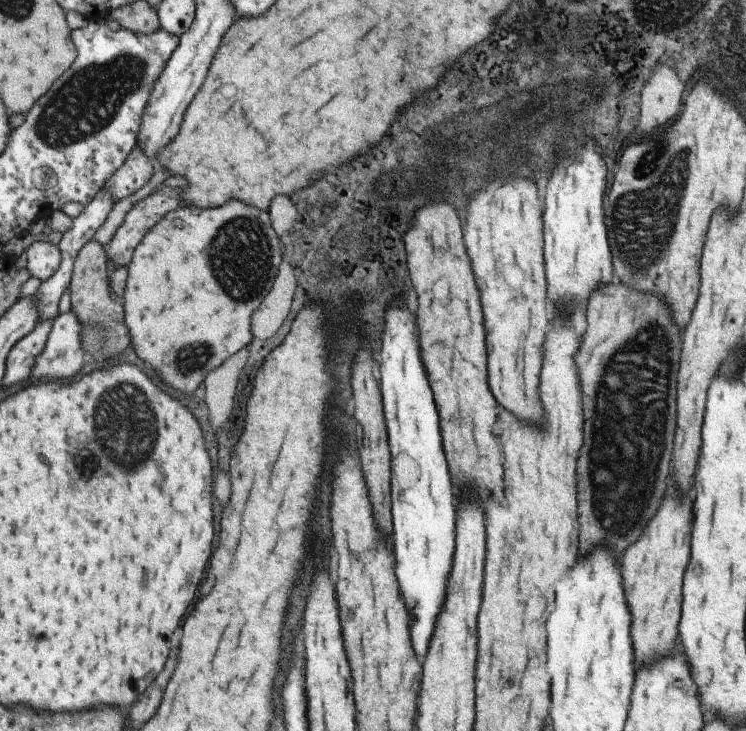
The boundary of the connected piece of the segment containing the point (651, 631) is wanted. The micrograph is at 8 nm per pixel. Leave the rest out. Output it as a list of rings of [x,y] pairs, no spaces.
[[[675,486],[665,492],[653,518],[647,522],[635,542],[631,542],[621,556],[621,578],[631,612],[631,642],[635,662],[655,660],[673,646],[679,604],[681,604],[681,578],[689,562],[689,534],[691,534],[691,498],[681,494]]]

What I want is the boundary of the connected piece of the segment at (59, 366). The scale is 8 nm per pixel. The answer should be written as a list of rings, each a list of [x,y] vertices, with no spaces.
[[[70,312],[59,314],[47,334],[41,353],[33,360],[29,376],[49,381],[75,376],[85,361],[80,348],[80,325]]]

